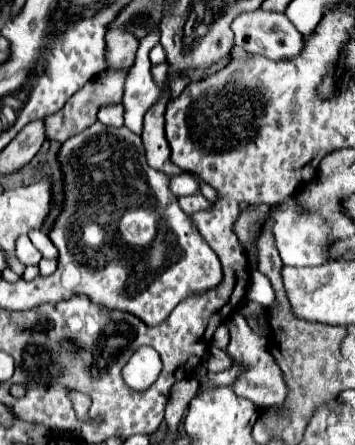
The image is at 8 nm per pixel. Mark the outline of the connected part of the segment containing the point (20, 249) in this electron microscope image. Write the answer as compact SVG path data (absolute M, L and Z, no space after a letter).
M20 236L16 242L16 256L20 258L20 262L24 262L26 266L36 266L42 258L40 250L28 240L28 236Z

